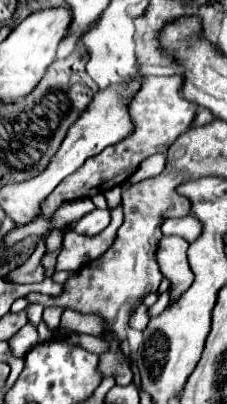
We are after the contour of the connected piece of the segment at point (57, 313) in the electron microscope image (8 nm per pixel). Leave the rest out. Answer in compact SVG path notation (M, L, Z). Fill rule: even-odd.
M45 308L43 320L45 320L45 324L47 324L49 330L57 330L57 328L59 328L61 312L63 312L63 308Z

